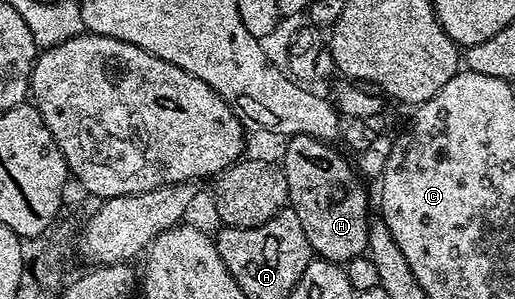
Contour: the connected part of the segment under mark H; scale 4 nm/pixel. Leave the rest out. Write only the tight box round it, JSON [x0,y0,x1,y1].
[280,135,370,265]

